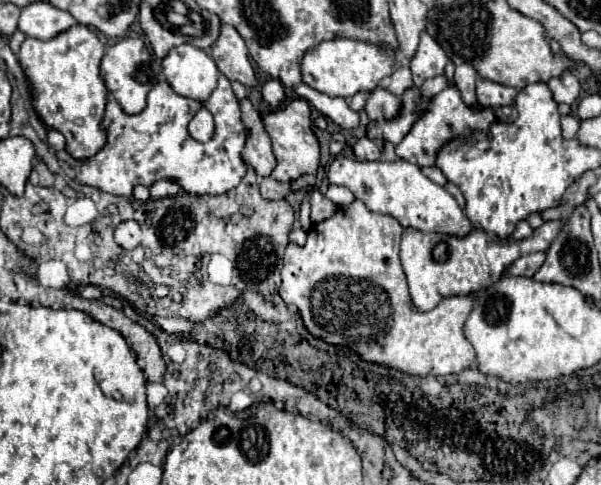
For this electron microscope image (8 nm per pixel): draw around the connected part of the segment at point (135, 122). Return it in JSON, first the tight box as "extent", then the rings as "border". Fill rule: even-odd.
{"extent":[44,73,246,197],"border":[[[220,73],[218,87],[206,101],[194,101],[182,95],[176,95],[166,81],[156,83],[148,93],[148,105],[138,115],[126,115],[118,101],[108,95],[106,111],[102,119],[102,129],[106,131],[106,145],[88,159],[74,159],[66,151],[66,139],[60,131],[44,125],[48,135],[48,145],[54,149],[56,157],[68,163],[76,171],[76,179],[82,185],[98,187],[106,193],[132,197],[134,185],[146,185],[166,179],[176,181],[186,193],[192,195],[220,195],[226,193],[242,181],[246,173],[246,163],[240,157],[244,149],[244,125],[240,119],[240,107],[232,91],[230,81]],[[206,107],[214,117],[214,135],[210,141],[200,143],[190,137],[188,123],[198,109]]]}

